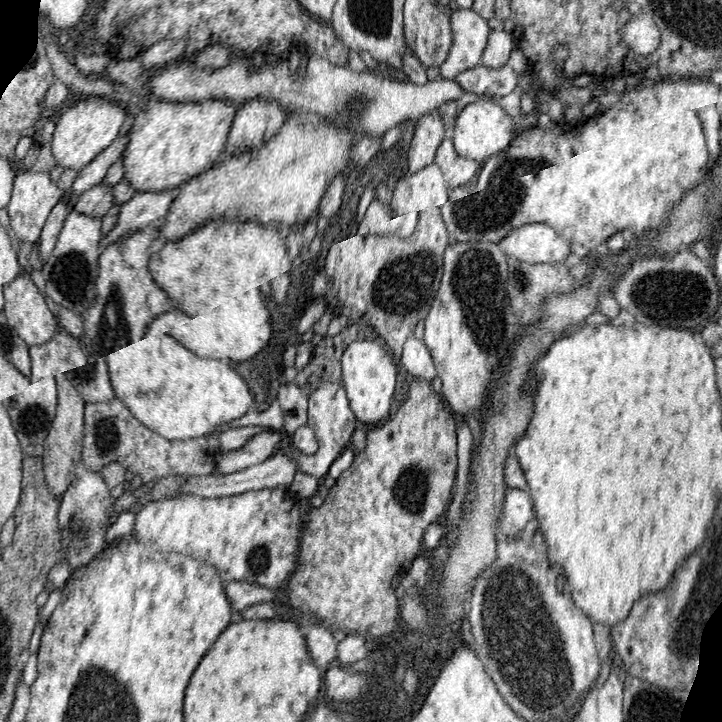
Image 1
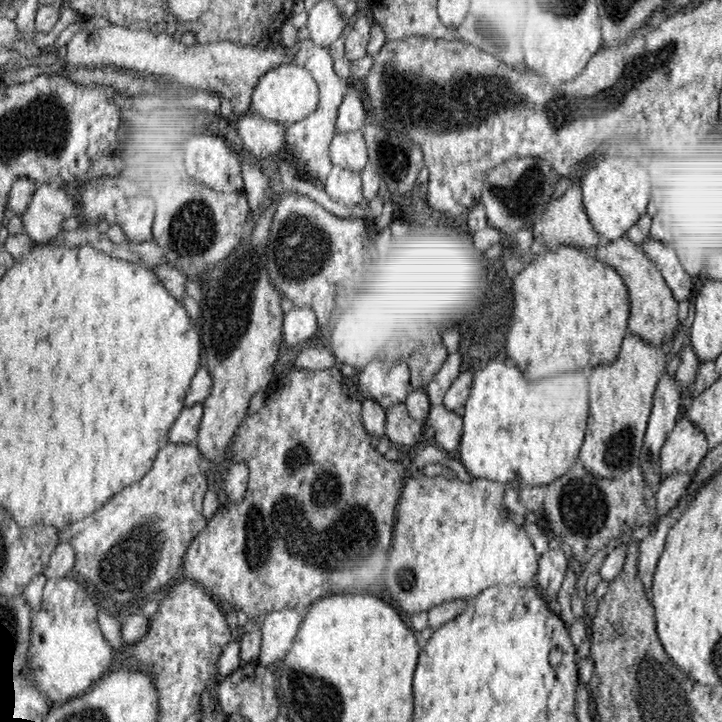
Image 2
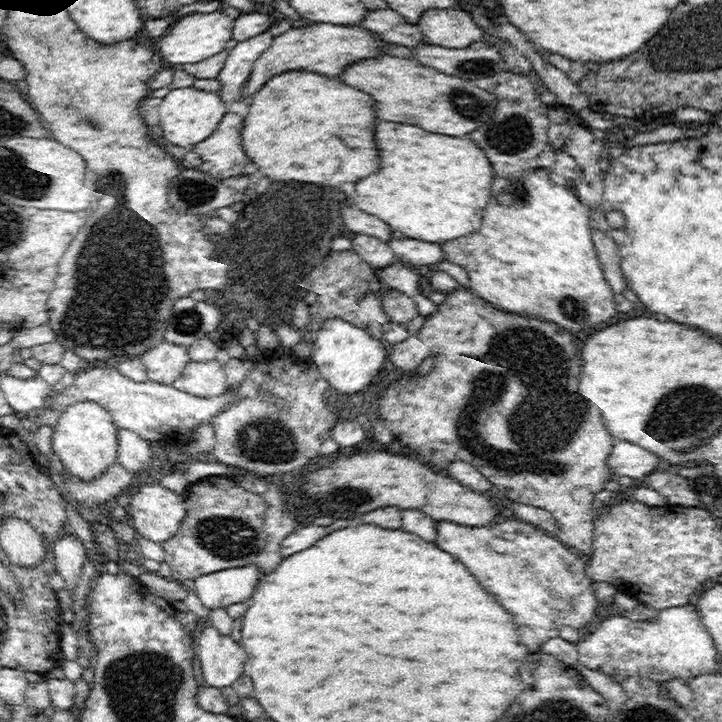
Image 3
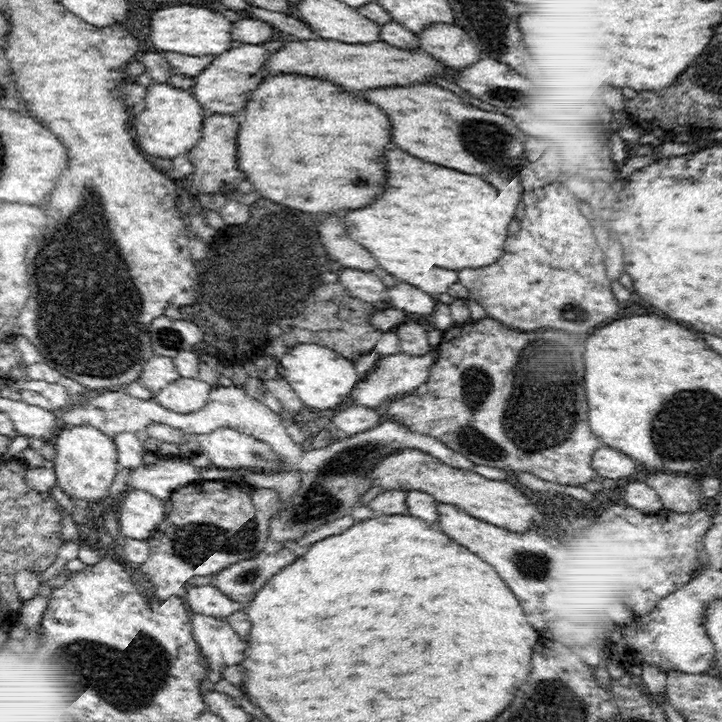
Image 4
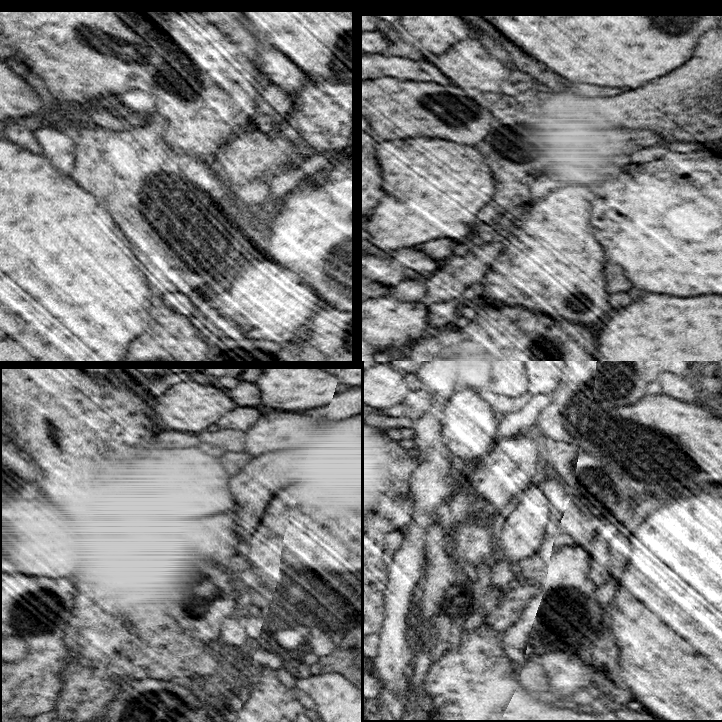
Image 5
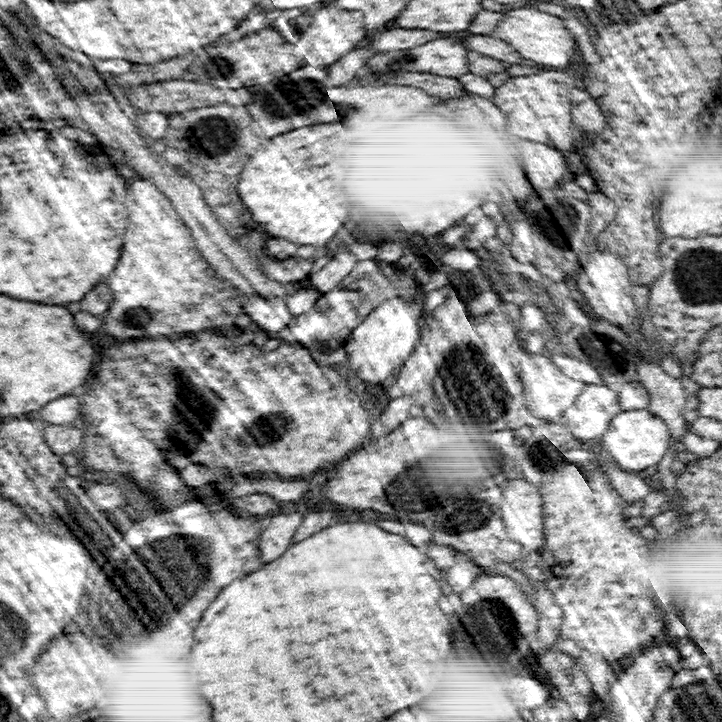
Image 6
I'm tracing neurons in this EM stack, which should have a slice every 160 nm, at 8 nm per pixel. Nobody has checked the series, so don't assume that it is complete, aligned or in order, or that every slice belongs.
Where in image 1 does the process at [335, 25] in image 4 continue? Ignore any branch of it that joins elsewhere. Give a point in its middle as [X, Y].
[34, 198]

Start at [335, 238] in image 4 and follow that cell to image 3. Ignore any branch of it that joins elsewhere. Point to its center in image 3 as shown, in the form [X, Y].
[361, 223]

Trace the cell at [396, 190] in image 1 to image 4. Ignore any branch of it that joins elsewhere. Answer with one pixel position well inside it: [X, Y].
[187, 394]

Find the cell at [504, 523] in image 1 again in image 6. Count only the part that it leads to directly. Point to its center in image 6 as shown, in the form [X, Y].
[276, 537]

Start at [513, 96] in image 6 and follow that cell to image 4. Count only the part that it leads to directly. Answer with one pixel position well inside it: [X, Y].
[171, 124]

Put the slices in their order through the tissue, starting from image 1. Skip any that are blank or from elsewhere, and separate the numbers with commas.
1, 6, 5, 2, 3, 4

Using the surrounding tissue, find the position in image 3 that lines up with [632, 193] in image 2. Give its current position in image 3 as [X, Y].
[188, 97]

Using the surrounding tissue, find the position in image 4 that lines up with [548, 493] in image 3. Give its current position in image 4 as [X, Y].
[548, 488]

